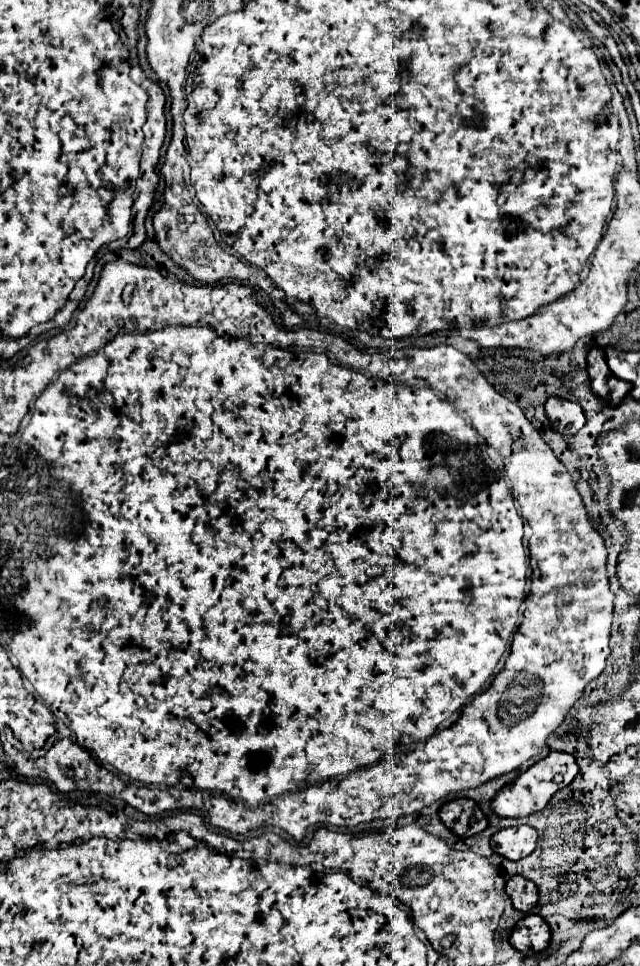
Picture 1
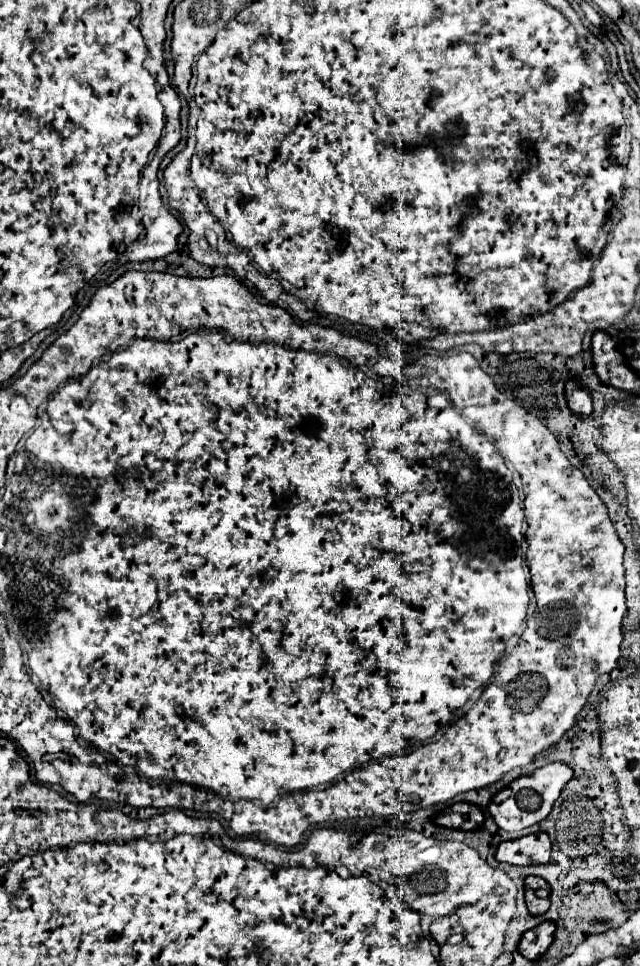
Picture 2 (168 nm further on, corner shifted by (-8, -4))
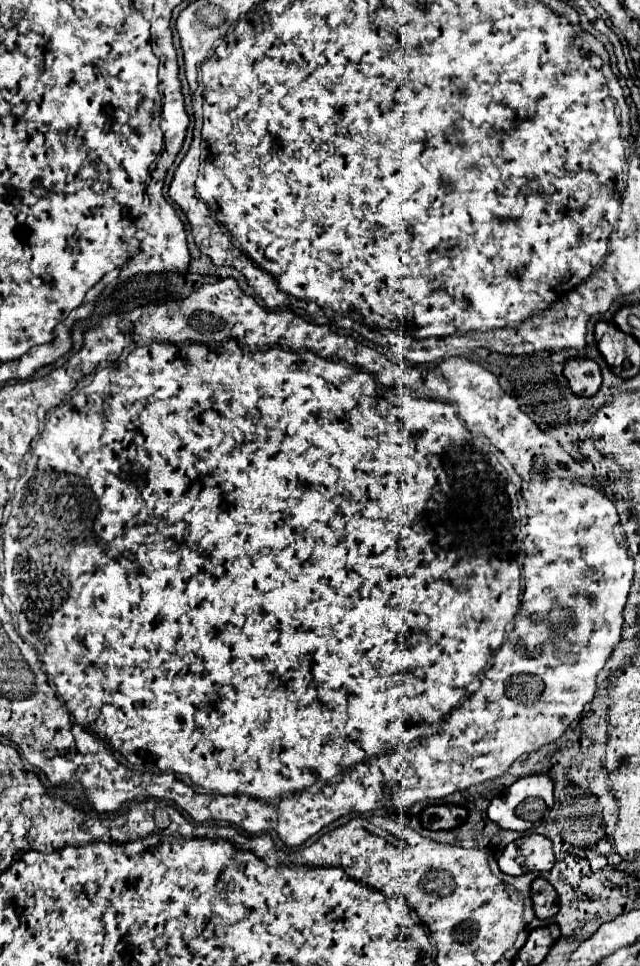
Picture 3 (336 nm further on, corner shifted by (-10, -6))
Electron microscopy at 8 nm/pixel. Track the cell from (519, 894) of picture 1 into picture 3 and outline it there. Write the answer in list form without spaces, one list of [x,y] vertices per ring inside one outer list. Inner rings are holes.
[[[535,879],[531,885],[531,899],[535,905],[535,915],[539,919],[555,917],[559,911],[559,897],[553,885],[545,879]]]

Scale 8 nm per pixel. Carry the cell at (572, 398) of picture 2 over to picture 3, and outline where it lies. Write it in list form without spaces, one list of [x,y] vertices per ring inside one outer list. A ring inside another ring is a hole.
[[[571,357],[563,373],[579,397],[593,397],[601,387],[599,365],[587,357]]]

